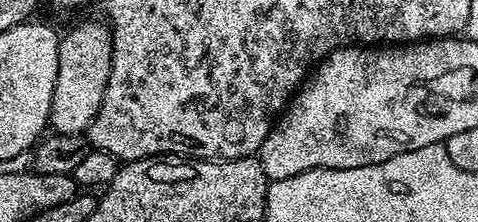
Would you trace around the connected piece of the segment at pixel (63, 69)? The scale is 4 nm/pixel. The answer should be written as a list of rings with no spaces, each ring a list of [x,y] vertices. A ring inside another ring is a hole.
[[[104,21],[101,22],[81,22],[78,26],[71,27],[66,34],[60,35],[57,44],[59,72],[55,76],[55,92],[51,96],[51,112],[49,113],[49,126],[58,134],[84,135],[91,123],[97,121],[99,108],[106,103],[105,93],[109,87],[113,63],[113,35],[110,27]]]

